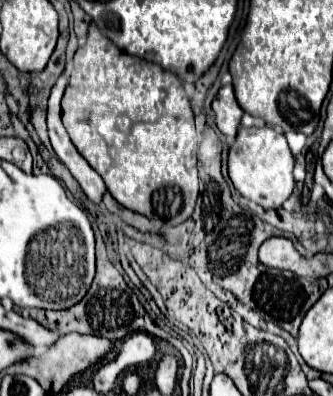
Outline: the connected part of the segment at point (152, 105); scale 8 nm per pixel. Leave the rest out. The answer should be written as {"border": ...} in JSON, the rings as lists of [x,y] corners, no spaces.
{"border":[[[97,26],[89,28],[85,46],[75,52],[73,72],[63,96],[63,124],[79,154],[103,178],[111,196],[127,210],[147,218],[159,218],[167,226],[179,226],[193,214],[197,186],[197,132],[189,98],[179,78],[161,66],[129,56],[105,38]]]}

